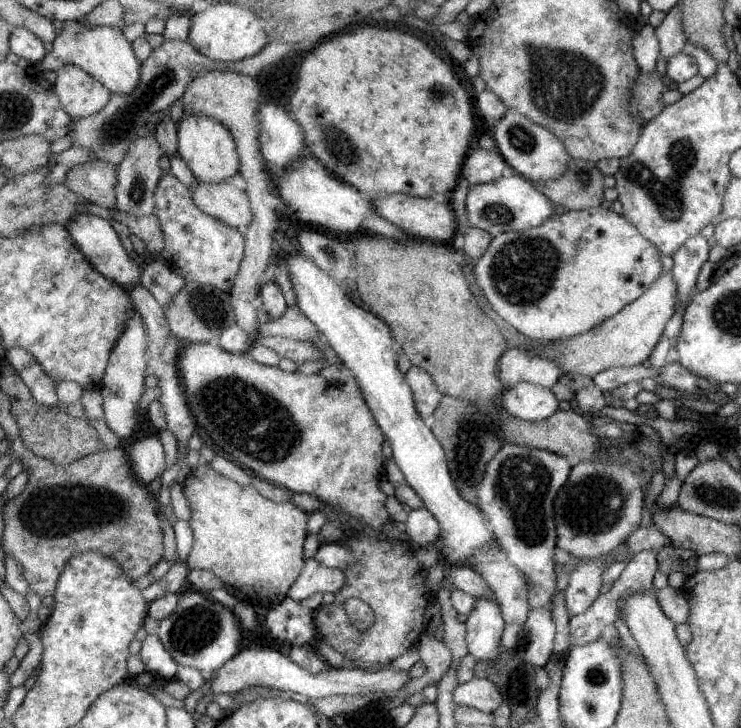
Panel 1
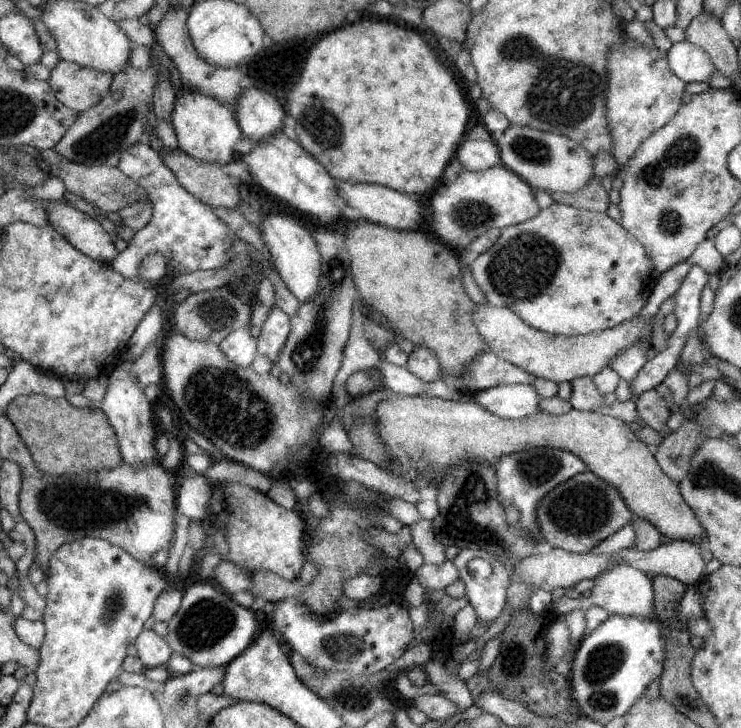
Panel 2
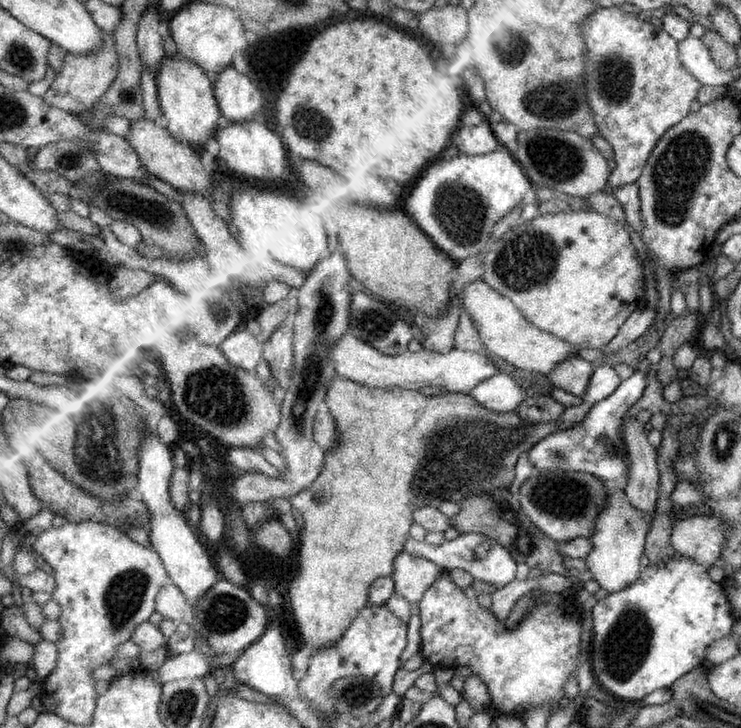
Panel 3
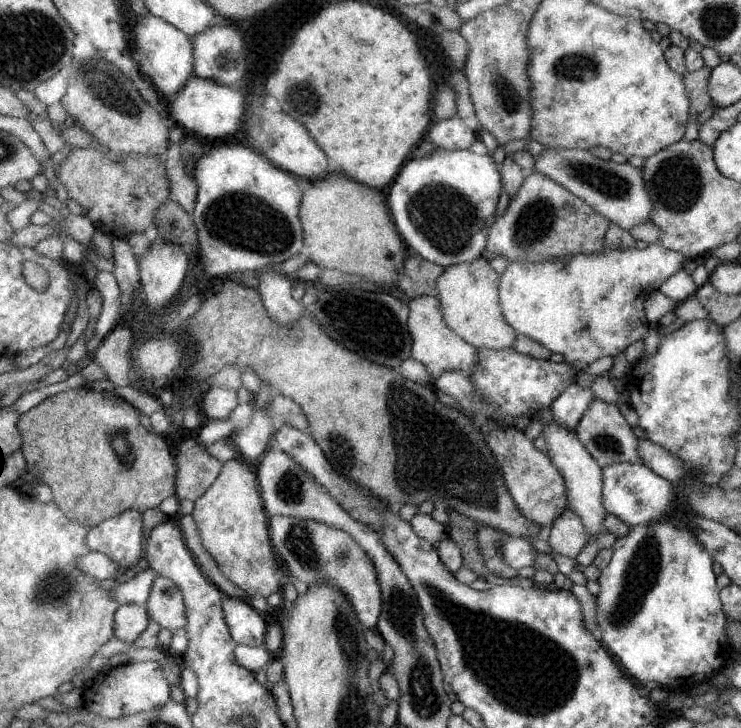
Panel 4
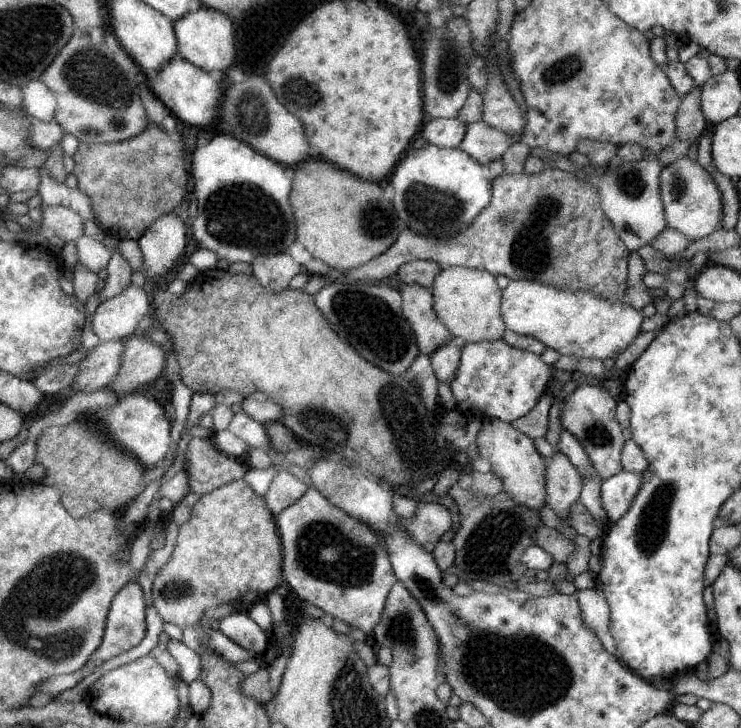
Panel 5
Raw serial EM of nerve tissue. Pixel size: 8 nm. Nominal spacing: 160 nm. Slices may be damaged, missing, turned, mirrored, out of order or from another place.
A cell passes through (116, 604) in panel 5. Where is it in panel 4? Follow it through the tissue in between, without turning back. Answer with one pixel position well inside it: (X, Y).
(132, 620)

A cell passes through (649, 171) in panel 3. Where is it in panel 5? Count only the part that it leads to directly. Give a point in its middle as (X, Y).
(692, 204)

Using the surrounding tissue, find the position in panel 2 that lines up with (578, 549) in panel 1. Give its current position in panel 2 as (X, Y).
(578, 549)

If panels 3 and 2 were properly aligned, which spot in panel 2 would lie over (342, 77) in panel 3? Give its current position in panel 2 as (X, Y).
(348, 71)

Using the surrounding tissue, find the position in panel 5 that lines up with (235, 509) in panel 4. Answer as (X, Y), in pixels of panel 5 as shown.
(235, 509)

